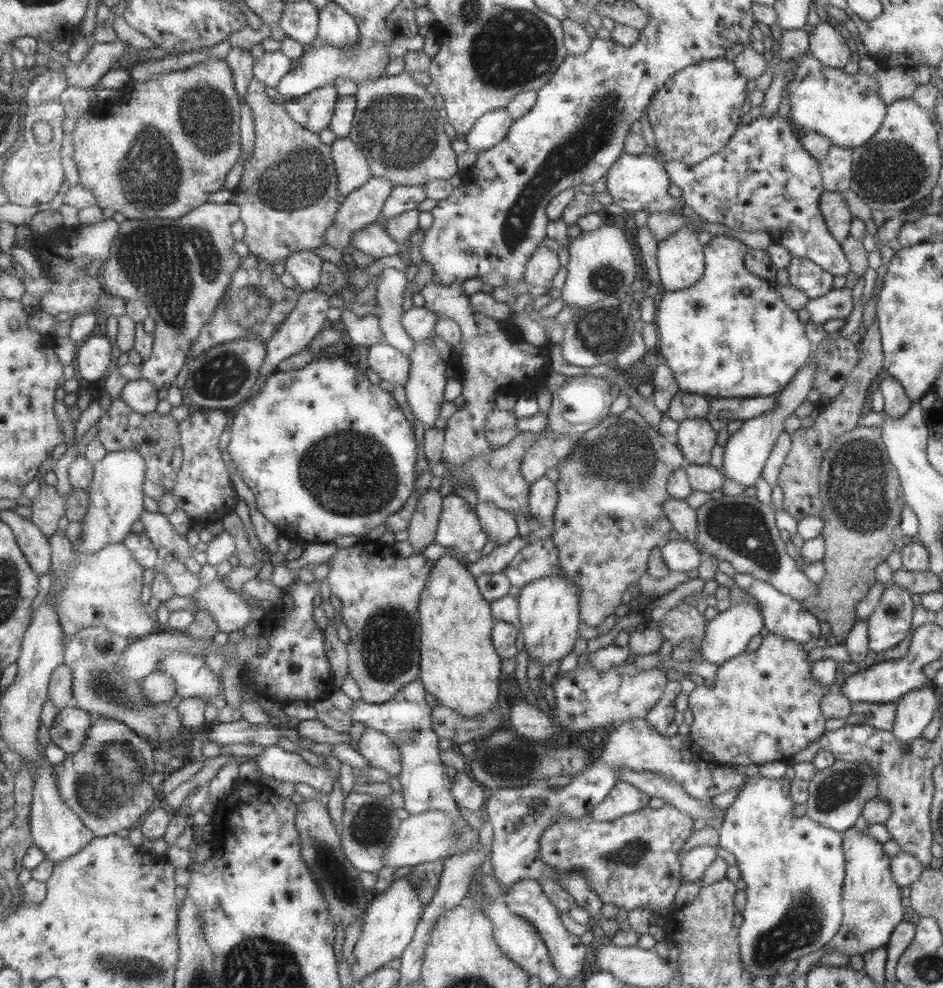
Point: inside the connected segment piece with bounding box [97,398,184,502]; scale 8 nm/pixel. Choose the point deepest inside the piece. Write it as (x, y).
(157, 437)

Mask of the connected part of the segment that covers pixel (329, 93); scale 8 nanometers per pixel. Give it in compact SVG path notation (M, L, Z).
M334 84L314 90L305 96L285 103L288 113L305 128L319 134L330 128L337 103L340 101L339 92Z

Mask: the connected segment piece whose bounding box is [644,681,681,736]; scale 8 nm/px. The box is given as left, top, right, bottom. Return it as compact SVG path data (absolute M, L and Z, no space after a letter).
M679 681L668 683L668 686L663 689L661 698L656 702L656 706L644 716L644 719L659 734L671 736L677 732L678 722L676 721L676 711L674 710L673 702L675 702L680 690Z

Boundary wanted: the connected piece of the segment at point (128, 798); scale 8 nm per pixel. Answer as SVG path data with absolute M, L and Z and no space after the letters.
M102 716L94 720L83 748L77 754L67 754L63 763L56 766L62 797L96 837L118 835L123 828L135 828L135 824L152 810L158 800L157 790L151 786L151 776L156 772L155 748L157 745L154 742L137 734L124 722Z

